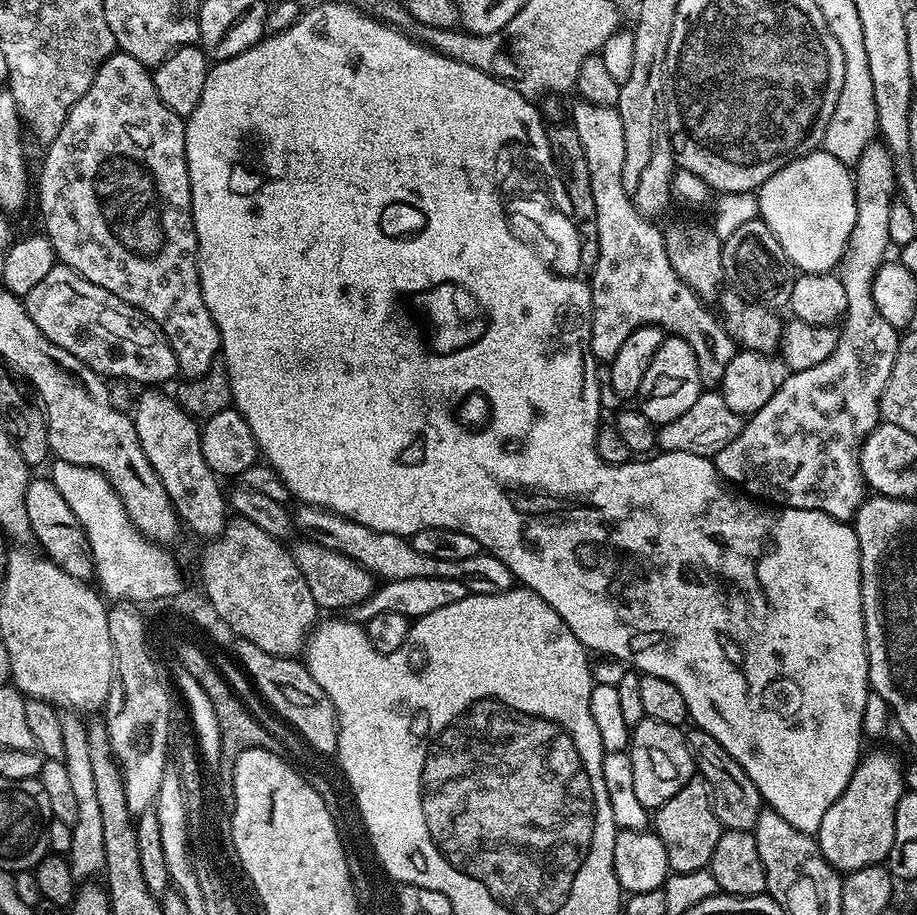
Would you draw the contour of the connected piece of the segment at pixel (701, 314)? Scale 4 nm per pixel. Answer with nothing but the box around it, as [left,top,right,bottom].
[570,102,738,386]

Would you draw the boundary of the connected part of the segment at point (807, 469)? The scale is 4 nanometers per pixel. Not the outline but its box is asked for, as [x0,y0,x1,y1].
[727,142,901,522]

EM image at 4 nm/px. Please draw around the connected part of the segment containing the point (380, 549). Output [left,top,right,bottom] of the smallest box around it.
[294,506,514,596]

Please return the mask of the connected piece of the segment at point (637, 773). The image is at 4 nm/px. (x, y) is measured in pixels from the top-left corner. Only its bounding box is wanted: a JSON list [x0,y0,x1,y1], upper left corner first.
[626,716,696,810]

